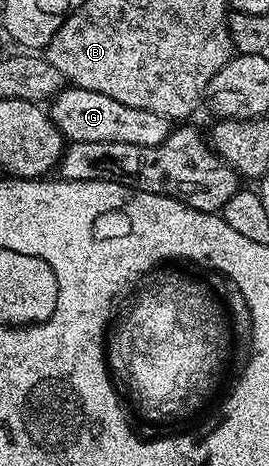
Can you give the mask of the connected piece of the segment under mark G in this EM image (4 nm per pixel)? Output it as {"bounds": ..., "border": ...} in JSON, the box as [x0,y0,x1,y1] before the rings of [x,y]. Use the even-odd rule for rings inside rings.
{"bounds":[48,86,172,146],"border":[[[67,86],[48,104],[51,123],[70,142],[132,142],[132,146],[157,146],[172,131],[172,121],[166,116],[152,114],[152,110],[136,110],[100,94],[96,90],[84,90]]]}

